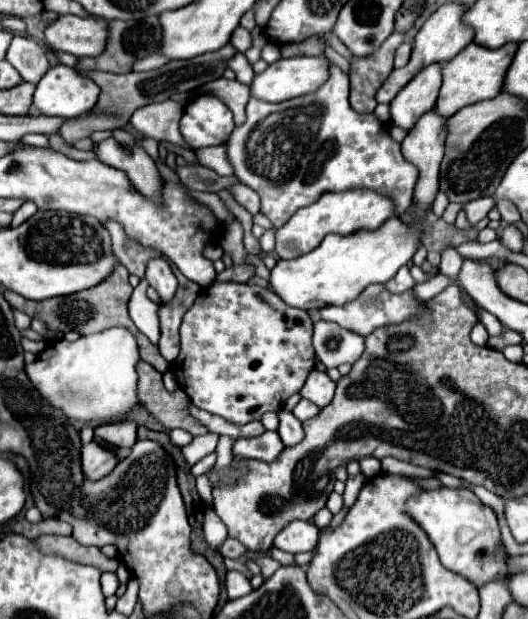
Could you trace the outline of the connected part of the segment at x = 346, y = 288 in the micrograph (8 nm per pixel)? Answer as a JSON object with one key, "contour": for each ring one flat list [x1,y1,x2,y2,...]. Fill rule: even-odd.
{"contour":[[389,217,383,229,353,233,347,237,327,235,317,249,297,259,277,261,269,277,269,289,275,291,289,307,305,311,321,309,327,305,345,305,355,301,359,293,373,283,387,283,395,277,401,265,415,255,419,233,409,229,399,217]]}

